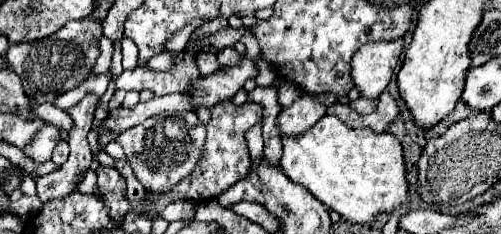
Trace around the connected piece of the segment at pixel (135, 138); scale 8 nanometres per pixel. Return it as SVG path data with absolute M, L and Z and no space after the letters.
M175 112L171 116L161 114L125 130L117 136L117 142L123 146L139 182L151 192L165 192L171 190L182 178L187 178L199 162L205 142L205 126L193 112Z

